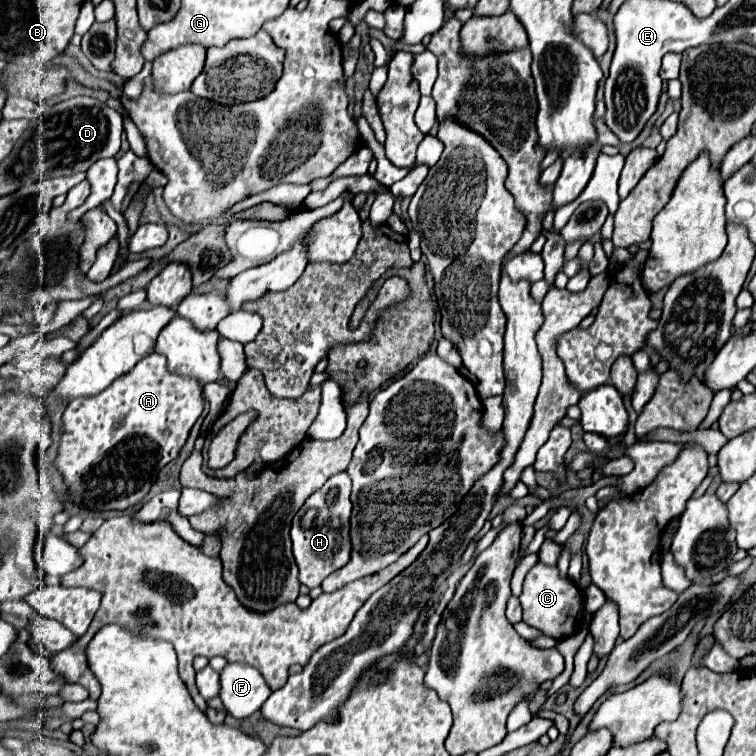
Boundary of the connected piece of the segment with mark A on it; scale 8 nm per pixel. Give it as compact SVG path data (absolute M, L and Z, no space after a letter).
M156 352L142 358L126 376L114 380L98 396L72 400L62 414L58 456L54 460L70 492L70 500L88 512L128 510L136 506L154 486L158 472L178 456L202 408L202 384L194 378L170 374L166 370L166 358Z

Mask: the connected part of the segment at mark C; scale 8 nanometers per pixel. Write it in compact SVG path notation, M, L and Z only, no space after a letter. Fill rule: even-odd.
M538 562L526 574L520 602L524 608L524 622L540 628L546 636L562 640L562 638L566 638L578 630L576 626L580 624L578 614L582 610L582 592L572 580L560 578L558 568L554 568L554 566L546 566L546 564Z

